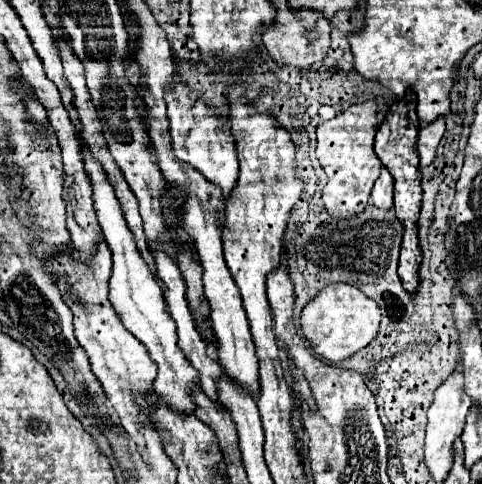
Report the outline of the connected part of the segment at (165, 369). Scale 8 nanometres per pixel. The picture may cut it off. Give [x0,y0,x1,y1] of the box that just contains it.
[82,142,200,414]

